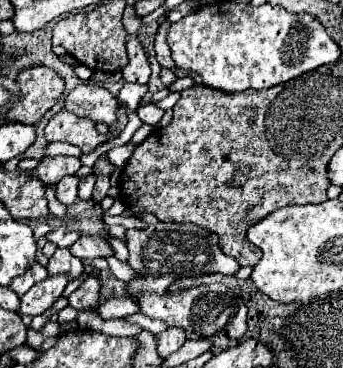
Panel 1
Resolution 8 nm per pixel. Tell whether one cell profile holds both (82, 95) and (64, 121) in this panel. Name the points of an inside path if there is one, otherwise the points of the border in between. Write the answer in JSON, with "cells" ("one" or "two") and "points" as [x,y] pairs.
{"cells":"two","points":[[65,110],[78,114],[80,117],[90,118],[98,126]]}

